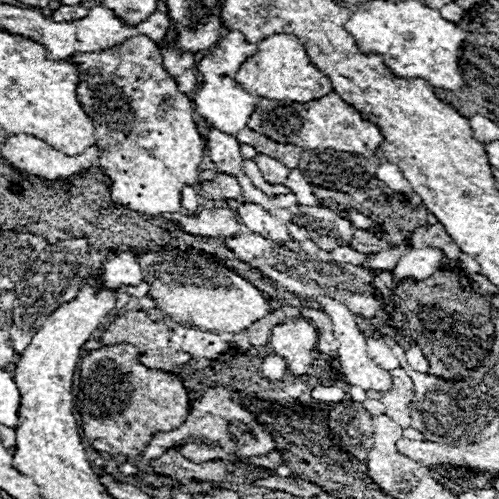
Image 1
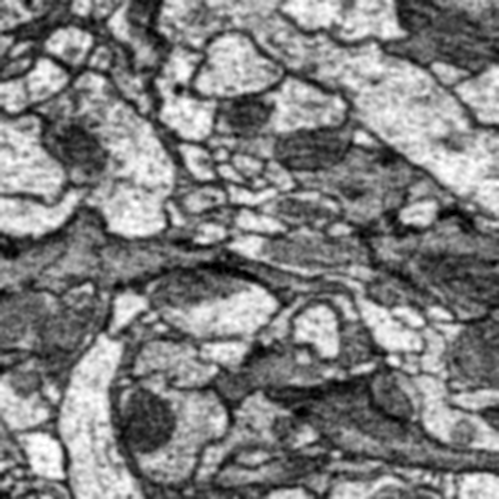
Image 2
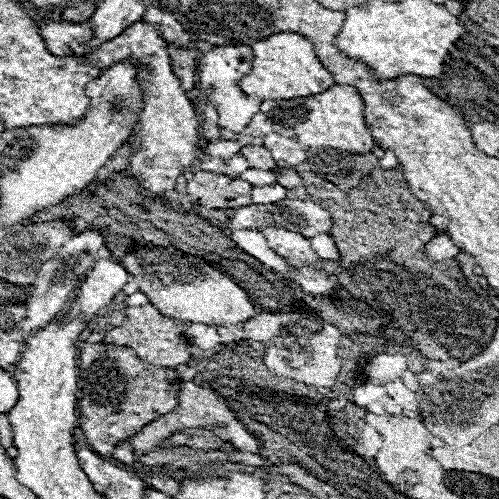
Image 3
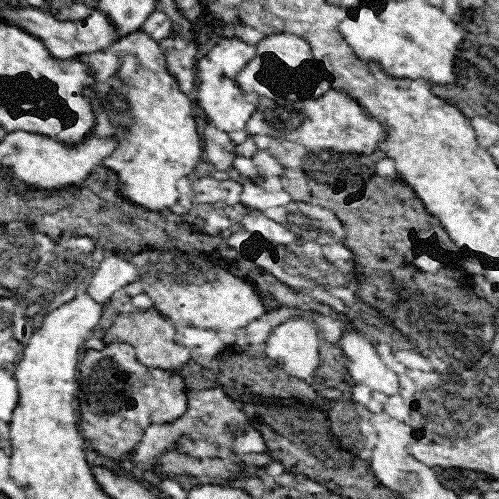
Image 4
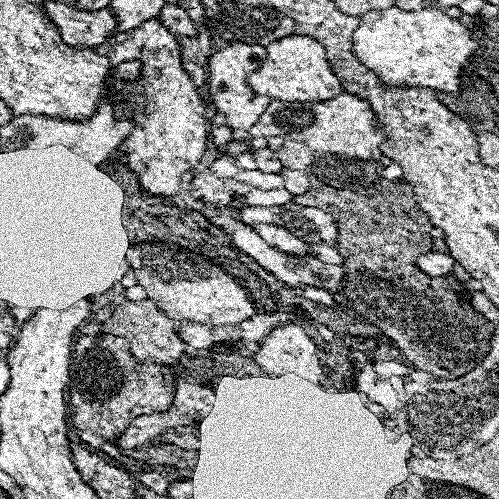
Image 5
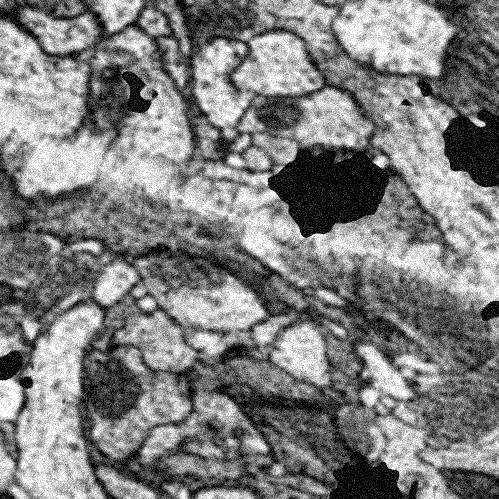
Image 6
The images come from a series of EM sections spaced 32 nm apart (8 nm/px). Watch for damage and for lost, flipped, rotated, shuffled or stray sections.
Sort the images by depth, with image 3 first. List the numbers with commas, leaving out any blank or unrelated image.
3, 5, 6, 4, 2, 1

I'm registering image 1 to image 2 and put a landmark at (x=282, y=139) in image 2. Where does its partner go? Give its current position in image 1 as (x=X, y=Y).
(x=310, y=151)

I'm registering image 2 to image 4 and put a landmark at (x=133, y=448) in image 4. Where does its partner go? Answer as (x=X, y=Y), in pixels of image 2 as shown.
(x=189, y=472)

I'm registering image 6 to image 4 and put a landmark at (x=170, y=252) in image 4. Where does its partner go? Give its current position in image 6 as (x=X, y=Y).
(x=177, y=255)

